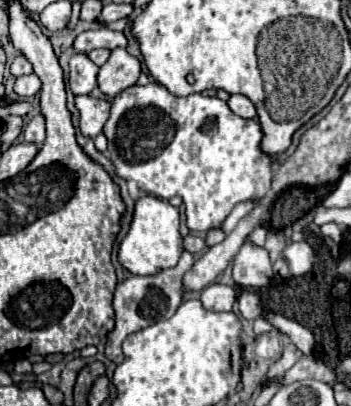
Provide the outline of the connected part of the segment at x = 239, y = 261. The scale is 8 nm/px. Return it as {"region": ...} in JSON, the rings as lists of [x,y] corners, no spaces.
{"region":[[[246,240],[244,246],[240,248],[238,256],[234,258],[232,274],[234,274],[234,282],[238,286],[244,286],[244,288],[268,286],[274,276],[268,252]]]}

